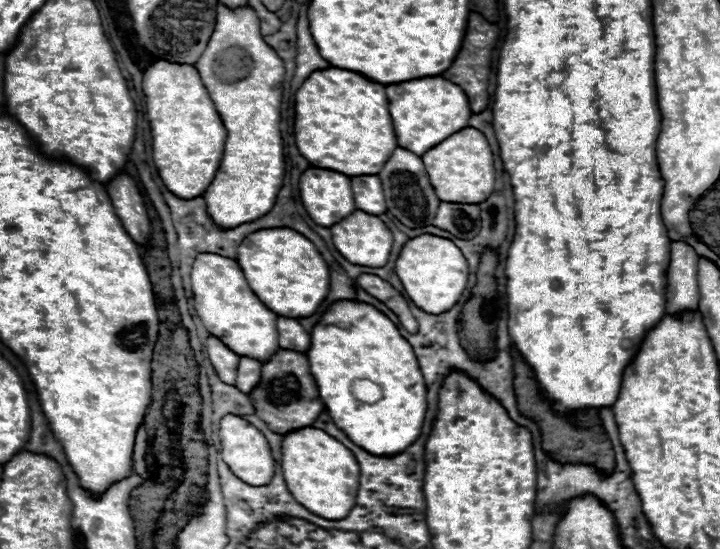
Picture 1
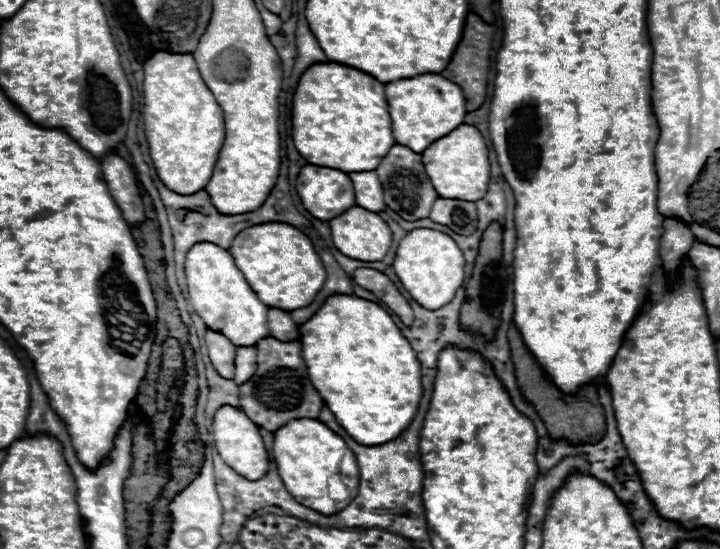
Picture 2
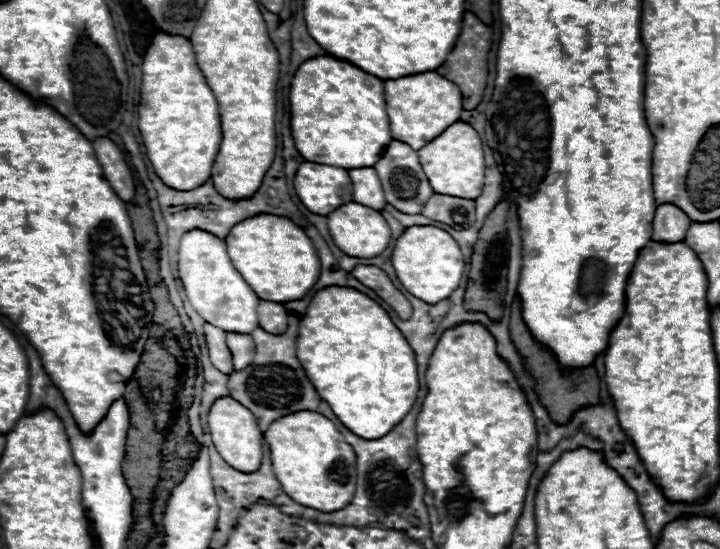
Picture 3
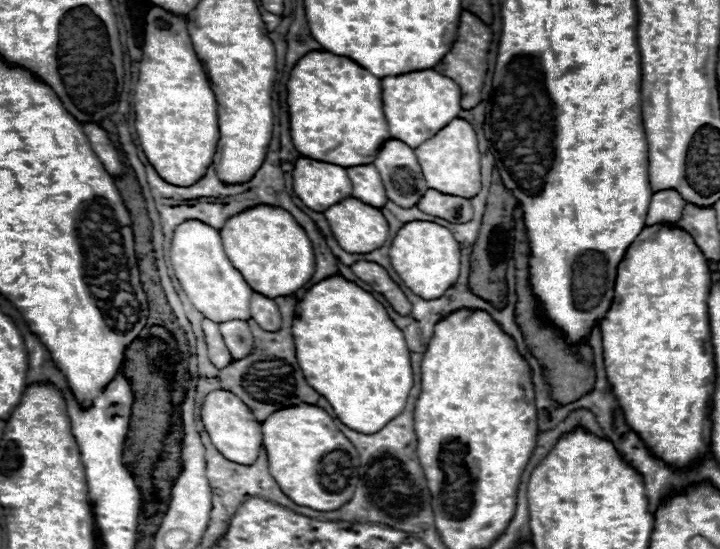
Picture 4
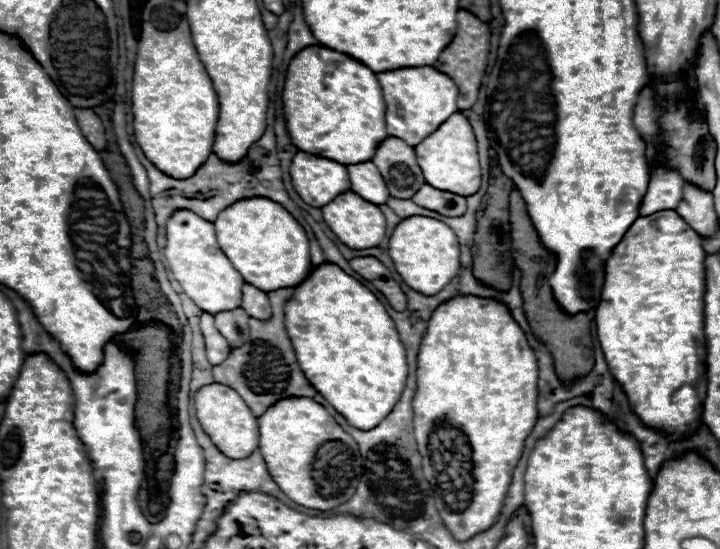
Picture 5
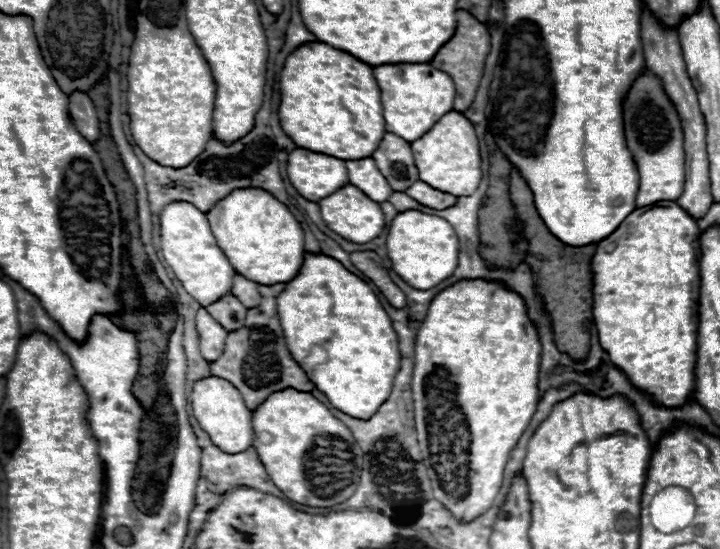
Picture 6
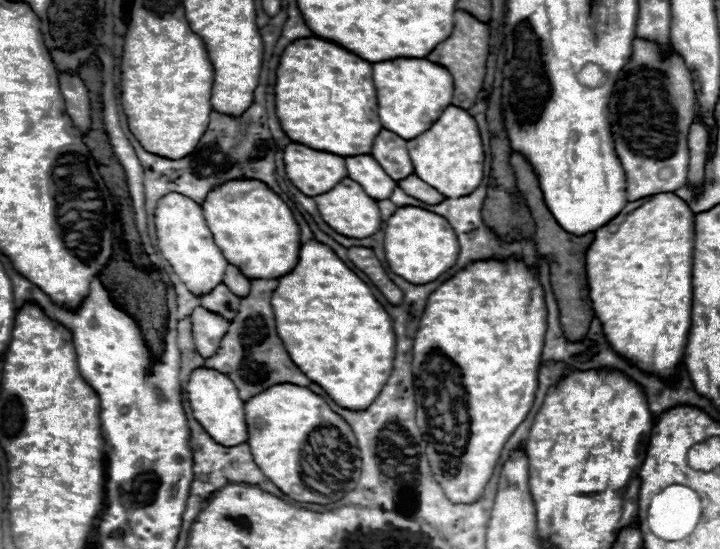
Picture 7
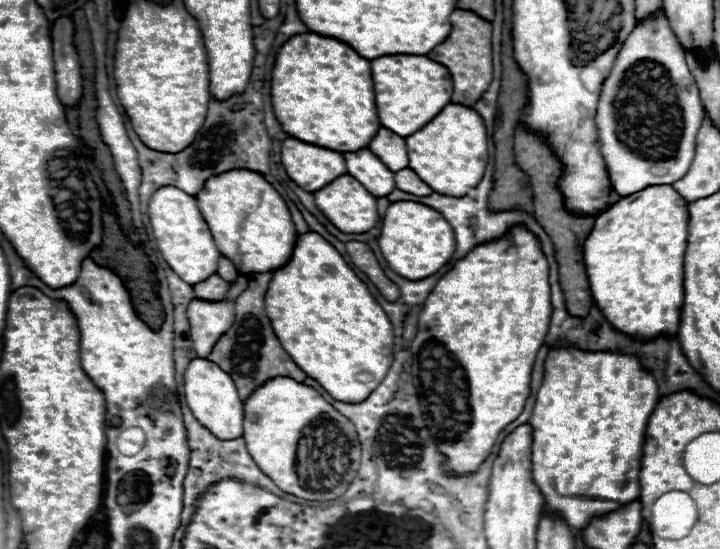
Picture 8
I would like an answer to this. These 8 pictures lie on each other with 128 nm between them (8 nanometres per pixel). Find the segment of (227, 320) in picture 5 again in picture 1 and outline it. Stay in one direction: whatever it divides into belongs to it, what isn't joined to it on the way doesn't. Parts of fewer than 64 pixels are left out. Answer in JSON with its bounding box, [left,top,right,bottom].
[236,356,260,394]

